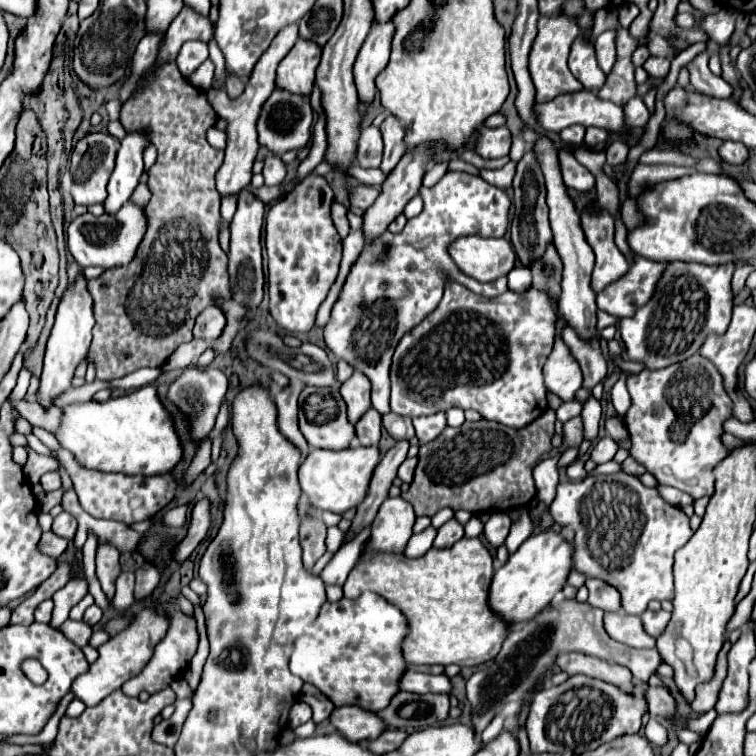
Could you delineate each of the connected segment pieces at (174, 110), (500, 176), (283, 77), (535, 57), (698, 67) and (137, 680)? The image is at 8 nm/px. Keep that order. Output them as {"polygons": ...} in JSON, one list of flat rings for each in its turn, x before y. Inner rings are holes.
{"polygons":[[[163,64,147,88,121,106,119,120,127,132,147,132,159,156,149,168,147,184,153,198,145,210,147,232,133,260,125,266,105,270,99,278,87,280,95,314,89,360,95,362,97,378,103,382,123,378,139,368,161,368,179,344,193,340,195,318,207,306,213,306,217,298,231,296,227,254,219,246,219,232,221,226,227,226,227,220,219,214,221,196,215,188,215,174,223,164,223,150,215,150,205,140,207,128,217,122,217,114,205,94,181,76,177,64]],[[509,162,499,170,481,170,481,178,497,188,511,188,513,174,515,174,515,162]],[[299,38,291,48,291,52,279,62,275,86,291,94,309,96,313,90,315,68,319,60,321,60,321,48,313,46,313,42]],[[557,16,557,18,539,18,537,24,537,38,531,46,531,54,529,54,529,72,531,72,531,80,535,84,535,102,549,102,551,98,571,92,571,90,581,90,583,86,579,86,579,82,573,78,569,66,567,66,567,58,569,58,569,50,571,44,575,42,575,38,579,38,583,34,583,28,575,22,575,18,567,18,567,16]],[[703,52,693,62,687,64,691,72,691,86,697,92,711,98,733,98,733,86,709,70,707,58,709,58,709,52]],[[157,604,157,608,165,608,165,610,171,614,169,632,167,632,167,636,155,646,153,658,151,658,151,662,141,670,141,674,137,674,135,678,131,678,131,682,125,682,125,684,121,686,121,692,123,692,125,696,137,696,141,690,147,690,149,694,155,694,157,690,167,688,173,678,177,678,179,674,183,674,183,670,189,666,191,658,193,658,195,652,197,652,197,640,199,640,199,636,197,636,195,618,185,616,175,604]]]}

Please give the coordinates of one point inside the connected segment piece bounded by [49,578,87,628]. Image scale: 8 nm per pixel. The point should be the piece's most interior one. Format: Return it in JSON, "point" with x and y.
{"point":[74,590]}

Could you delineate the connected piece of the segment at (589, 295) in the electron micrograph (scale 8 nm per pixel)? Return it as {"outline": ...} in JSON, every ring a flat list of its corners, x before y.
{"outline":[[541,138,539,142,535,142,535,150,539,150,539,160,543,160,549,222,551,222,551,230,553,230,555,248,559,250,559,256,563,260,563,282,561,282,563,292,559,298,559,310,563,314,563,320,569,322,569,326,573,326,575,330,579,330,581,338,591,338,591,336,597,336,597,330,595,330,597,304,595,304,595,294,589,288,595,256,593,256,593,250,589,248,589,244,585,242,585,236,583,236,583,230,579,224,579,212,577,212,577,208,575,208,573,200,569,198,567,188,563,184,561,170,559,170,559,158,553,148,553,142,547,138]]}

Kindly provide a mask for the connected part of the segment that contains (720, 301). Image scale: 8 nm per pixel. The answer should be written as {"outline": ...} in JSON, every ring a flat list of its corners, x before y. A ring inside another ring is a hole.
{"outline":[[669,262,667,274,663,274,651,302,647,306,639,308,633,318,621,320,621,338,625,342,627,354,631,360,645,362,645,366,651,368,665,368,669,364,687,360,691,354,695,354,701,346,701,342,707,338,707,334,723,334,731,320,731,276,735,266,703,266,695,262]]}

